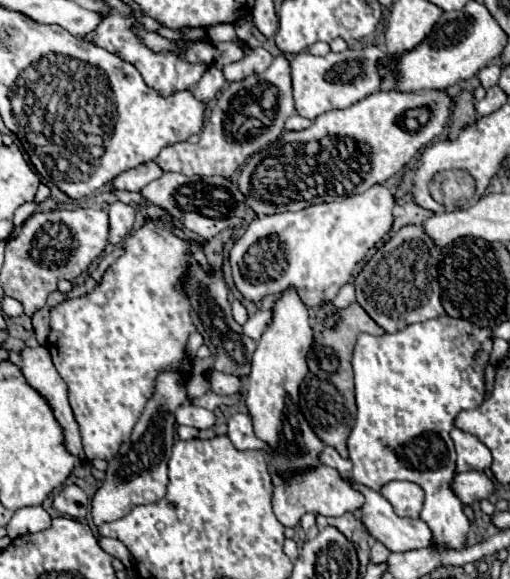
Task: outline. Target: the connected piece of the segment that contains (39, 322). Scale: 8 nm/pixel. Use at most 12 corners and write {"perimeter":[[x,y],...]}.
{"perimeter":[[55,293],[43,309],[31,317],[35,337],[41,345],[49,335],[49,309],[65,299]]}

